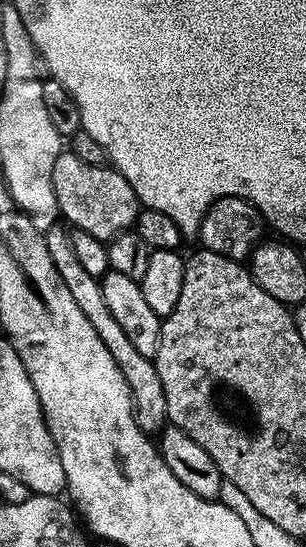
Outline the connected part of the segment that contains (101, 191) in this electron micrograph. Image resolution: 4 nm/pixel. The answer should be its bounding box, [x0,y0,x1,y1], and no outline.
[52,150,140,242]

